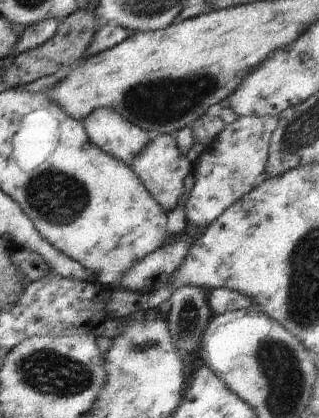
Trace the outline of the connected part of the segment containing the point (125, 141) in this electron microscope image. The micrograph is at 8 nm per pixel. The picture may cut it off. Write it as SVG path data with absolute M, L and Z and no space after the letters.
M111 108L93 110L81 121L93 144L128 166L152 138Z

